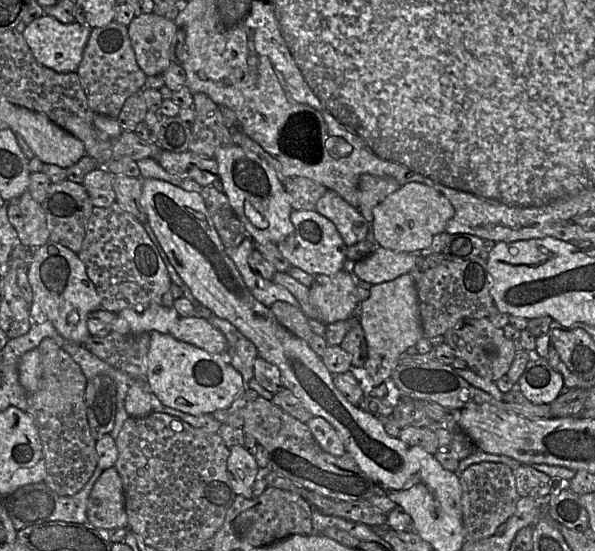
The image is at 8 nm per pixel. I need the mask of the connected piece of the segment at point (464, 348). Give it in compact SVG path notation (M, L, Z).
M488 317L463 318L444 334L444 338L444 343L452 348L457 358L467 363L470 370L492 382L497 382L507 375L516 355L514 343L507 339L503 329L496 328Z

